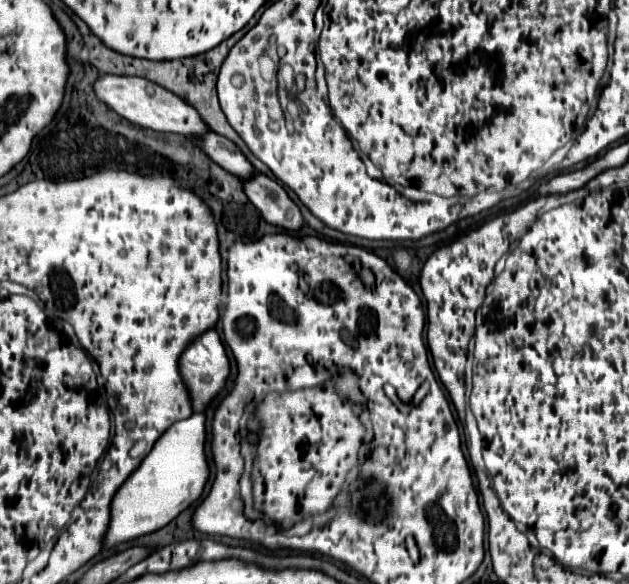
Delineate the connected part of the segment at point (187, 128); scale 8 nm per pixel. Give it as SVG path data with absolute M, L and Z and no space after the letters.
M99 74L99 78L95 80L93 90L95 90L97 100L105 102L111 110L121 114L121 118L129 120L131 124L151 128L151 130L157 130L157 132L177 132L177 134L183 134L187 138L191 138L193 134L207 132L207 124L199 118L195 108L191 108L187 102L183 102L173 92L161 88L159 84L149 82L147 78Z

